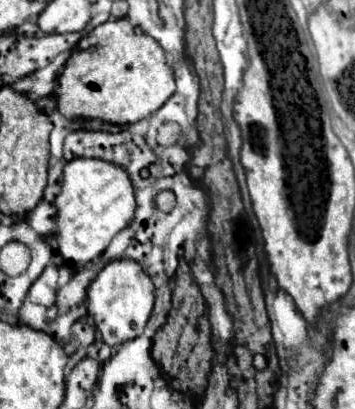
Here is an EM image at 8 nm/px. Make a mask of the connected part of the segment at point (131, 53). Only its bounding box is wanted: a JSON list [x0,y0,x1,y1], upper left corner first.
[53,17,175,125]

